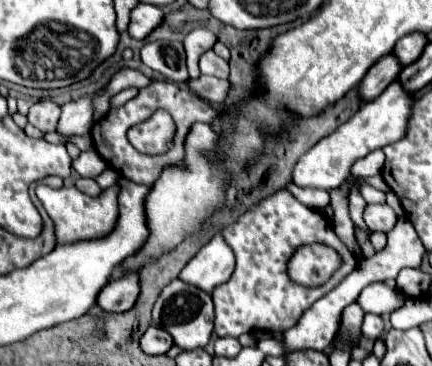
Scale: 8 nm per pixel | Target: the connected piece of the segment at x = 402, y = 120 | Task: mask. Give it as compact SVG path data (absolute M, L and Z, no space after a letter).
M399 82L389 84L389 88L379 98L361 104L359 112L355 112L351 120L341 124L331 136L319 140L319 144L315 144L307 154L303 154L303 158L299 158L293 170L293 182L305 188L321 188L321 190L339 188L351 176L351 166L359 158L367 156L371 150L383 148L385 144L397 142L403 136L407 126L407 114L411 114L411 104L413 104L411 94L407 94L399 86Z

